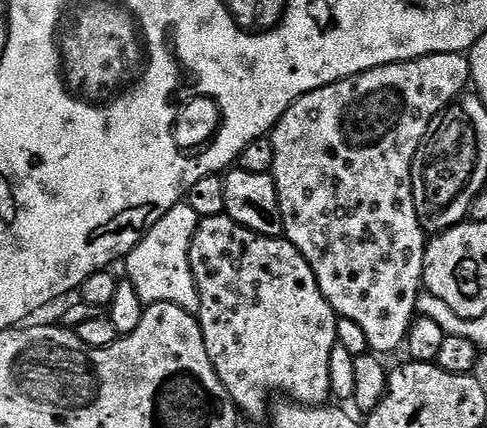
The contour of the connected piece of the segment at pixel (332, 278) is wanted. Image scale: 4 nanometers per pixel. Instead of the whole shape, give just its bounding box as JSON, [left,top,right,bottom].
[269,51,471,357]

